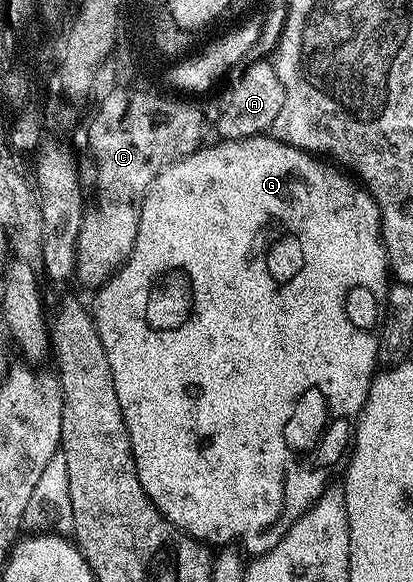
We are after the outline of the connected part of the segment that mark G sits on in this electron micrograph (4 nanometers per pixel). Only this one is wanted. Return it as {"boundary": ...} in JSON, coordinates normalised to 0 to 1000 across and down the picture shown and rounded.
{"boundary":[[[642,230],[642,232],[615,232],[615,234],[613,234],[613,235],[593,235],[593,237],[591,237],[591,239],[542,239],[542,242],[540,242],[540,246],[535,246],[535,247],[530,247],[530,249],[523,249],[523,251],[518,251],[518,253],[516,253],[516,254],[496,254],[496,253],[489,253],[489,251],[484,251],[484,254],[482,254],[482,258],[479,258],[479,259],[470,259],[470,263],[467,263],[467,265],[465,265],[465,266],[453,266],[453,268],[448,268],[448,271],[446,271],[446,273],[431,273],[431,275],[429,275],[429,278],[424,278],[424,280],[414,280],[414,282],[412,282],[412,284],[407,284],[407,285],[404,285],[404,289],[402,289],[402,290],[400,290],[400,292],[395,292],[395,296],[392,296],[392,297],[387,297],[387,299],[385,299],[385,301],[383,301],[383,304],[378,304],[378,306],[375,306],[375,309],[373,309],[373,311],[370,311],[370,313],[368,313],[368,314],[366,314],[366,323],[361,323],[361,326],[358,326],[358,328],[356,328],[356,332],[354,332],[354,335],[349,335],[349,337],[346,337],[346,357],[344,357],[344,359],[341,359],[341,373],[339,373],[339,375],[337,375],[337,385],[334,385],[334,387],[332,387],[332,414],[329,414],[329,416],[327,416],[327,426],[324,426],[324,428],[322,428],[322,435],[320,435],[320,436],[317,436],[317,440],[315,440],[315,442],[312,442],[312,443],[310,443],[310,445],[308,445],[308,448],[305,448],[305,452],[300,452],[300,454],[298,454],[298,457],[295,457],[295,459],[291,459],[291,460],[288,460],[288,464],[286,464],[286,466],[281,466],[281,467],[278,467],[278,471],[276,471],[276,473],[271,473],[271,474],[269,474],[269,478],[266,478],[266,479],[262,479],[262,481],[259,481],[259,485],[257,485],[257,486],[252,486],[252,488],[249,488],[249,491],[247,491],[247,493],[242,493],[242,495],[237,495],[237,498],[232,498],[232,500],[230,500],[230,502],[228,502],[228,507],[230,507],[230,527],[228,527],[228,526],[225,526],[225,540],[228,540],[228,545],[230,545],[230,557],[232,557],[232,558],[235,558],[235,572],[237,572],[237,574],[240,574],[240,577],[242,577],[242,579],[245,579],[245,593],[254,593],[254,613],[264,613],[264,634],[274,634],[274,668],[283,668],[283,689],[293,689],[293,710],[295,710],[295,711],[298,711],[298,715],[300,715],[300,716],[303,716],[303,730],[305,730],[305,732],[308,732],[308,735],[310,735],[310,737],[312,737],[312,758],[315,758],[315,759],[317,759],[317,777],[320,777],[320,778],[322,778],[322,780],[324,780],[324,782],[327,782],[327,804],[329,804],[329,806],[332,806],[332,820],[334,820],[334,821],[337,821],[337,825],[339,825],[339,826],[341,826],[341,833],[344,833],[344,835],[346,835],[346,838],[349,838],[349,840],[351,840],[351,847],[354,847],[354,849],[356,849],[356,852],[361,852],[361,854],[363,854],[363,857],[366,857],[366,859],[368,859],[368,861],[370,861],[370,868],[373,868],[373,869],[375,869],[375,871],[378,871],[378,873],[380,873],[380,875],[383,875],[383,878],[385,878],[385,880],[390,880],[390,881],[392,881],[392,885],[395,885],[395,887],[397,887],[397,888],[402,888],[402,892],[404,892],[404,893],[409,893],[409,895],[412,895],[412,899],[416,899],[416,900],[419,900],[419,902],[421,902],[421,904],[424,904],[424,905],[433,905],[433,907],[436,907],[436,909],[441,909],[441,912],[443,912],[443,914],[448,914],[448,918],[453,918],[453,919],[462,919],[462,921],[467,921],[467,924],[470,924],[470,926],[479,926],[479,928],[482,928],[482,931],[484,931],[484,933],[496,933],[496,935],[504,935],[504,936],[523,936],[523,935],[521,935],[521,933],[530,933],[530,935],[528,935],[528,936],[559,936],[559,935],[567,935],[567,933],[569,933],[569,931],[571,931],[571,930],[569,930],[569,928],[567,928],[567,926],[588,926],[588,933],[591,933],[591,936],[593,936],[593,938],[598,938],[598,940],[600,940],[600,943],[603,943],[603,945],[608,945],[608,947],[610,947],[610,948],[608,948],[608,950],[605,950],[605,952],[608,952],[608,954],[610,954],[610,955],[617,955],[617,957],[625,957],[625,955],[630,955],[630,954],[639,954],[639,950],[644,950],[644,948],[646,948],[646,947],[649,947],[649,945],[651,945],[651,943],[661,943],[661,936],[671,936],[671,930],[680,930],[680,923],[690,923],[690,916],[692,916],[692,914],[695,914],[695,911],[700,911],[700,907],[702,907],[702,905],[705,905],[705,904],[709,904],[709,900],[712,900],[712,899],[717,899],[717,895],[722,895],[722,892],[726,892],[726,888],[729,888],[729,887],[731,887],[731,885],[734,885],[734,883],[738,883],[738,880],[743,880],[743,876],[748,876],[748,873],[753,873],[753,869],[755,869],[755,868],[758,868],[758,866],[763,866],[763,864],[765,864],[765,861],[768,861],[768,859],[770,859],[770,857],[772,857],[772,849],[777,849],[777,845],[780,845],[780,844],[782,844],[782,840],[785,840],[785,837],[789,837],[789,835],[794,835],[794,830],[797,830],[797,823],[792,823],[792,814],[797,814],[797,813],[799,813],[799,809],[801,809],[801,802],[811,802],[811,801],[816,801],[816,799],[818,799],[818,796],[821,796],[821,794],[823,794],[823,796],[821,796],[821,801],[823,801],[823,797],[828,797],[828,796],[831,796],[831,794],[833,794],[833,789],[835,789],[835,784],[838,784],[838,782],[840,782],[840,780],[843,780],[843,777],[847,777],[847,773],[850,773],[850,770],[852,770],[852,766],[855,766],[855,756],[857,756],[857,751],[860,751],[860,730],[862,730],[862,727],[867,727],[867,723],[869,723],[869,713],[872,713],[872,711],[874,711],[874,710],[877,710],[877,708],[879,708],[879,698],[881,698],[881,696],[884,696],[884,689],[886,689],[886,687],[889,687],[889,677],[891,677],[891,675],[893,675],[893,668],[896,668],[896,667],[898,667],[898,653],[901,653],[901,649],[903,649],[903,646],[906,646],[906,644],[908,644],[908,643],[910,643],[910,637],[913,637],[913,619],[915,619],[915,615],[918,615],[918,567],[920,567],[920,562],[923,562],[923,510],[927,510],[927,509],[935,509],[935,505],[937,505],[937,497],[939,497],[939,491],[942,491],[942,454],[939,454],[939,448],[937,448],[937,430],[935,430],[935,428],[932,428],[932,421],[930,421],[930,419],[927,419],[927,407],[925,407],[925,404],[920,404],[920,402],[918,402],[918,361],[915,361],[915,359],[913,359],[913,352],[910,352],[910,351],[908,351],[908,347],[906,347],[906,345],[903,345],[903,338],[901,338],[901,337],[898,337],[898,333],[896,333],[896,332],[891,332],[891,330],[889,330],[889,328],[886,328],[886,326],[884,326],[884,325],[881,325],[881,323],[879,323],[879,321],[877,321],[877,320],[872,320],[872,316],[869,316],[869,314],[867,314],[867,313],[862,313],[862,309],[860,309],[860,308],[857,308],[857,306],[852,306],[852,302],[850,302],[850,301],[847,301],[847,299],[840,299],[840,297],[833,297],[833,296],[831,296],[831,294],[828,294],[828,292],[823,292],[823,289],[821,289],[821,287],[818,287],[818,285],[811,285],[811,284],[804,284],[804,282],[801,282],[801,280],[799,280],[799,278],[792,278],[792,277],[785,277],[785,275],[782,275],[782,273],[780,273],[780,271],[772,271],[772,270],[765,270],[765,268],[760,268],[760,266],[755,266],[755,265],[753,265],[753,261],[748,261],[748,259],[734,259],[734,258],[731,258],[731,256],[729,256],[729,254],[726,254],[726,253],[712,253],[712,251],[709,251],[709,249],[700,249],[700,247],[697,247],[697,246],[685,246],[685,244],[683,244],[683,242],[678,242],[678,241],[676,241],[676,239],[671,239],[671,237],[663,237],[663,235],[659,235],[659,234],[656,234],[656,232],[654,232],[654,230]]]}

